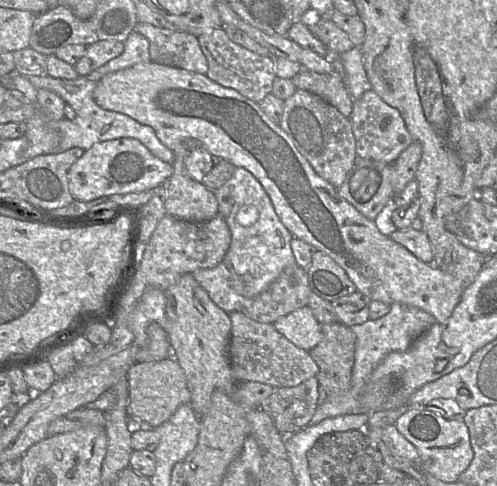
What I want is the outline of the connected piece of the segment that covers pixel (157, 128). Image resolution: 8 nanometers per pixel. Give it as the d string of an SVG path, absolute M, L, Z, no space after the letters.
M152 61L138 63L104 76L96 85L96 104L104 110L121 113L140 124L150 126L163 145L174 154L173 174L166 182L167 215L191 222L206 222L218 213L218 201L214 191L203 183L189 177L185 169L185 158L194 146L201 146L214 158L226 160L235 167L251 172L262 184L283 225L296 237L330 256L347 273L357 291L370 300L388 305L396 302L414 306L430 313L437 323L446 322L459 303L464 288L451 274L433 264L419 260L405 247L380 232L374 220L362 215L353 205L340 197L337 189L321 178L297 150L288 134L269 118L256 103L238 91L221 86L206 76L186 69L166 66Z

